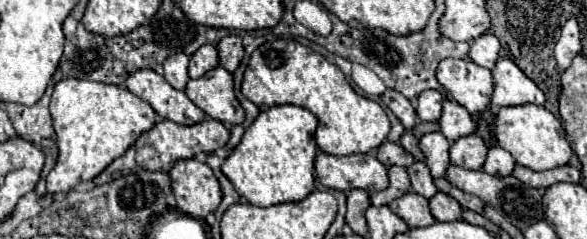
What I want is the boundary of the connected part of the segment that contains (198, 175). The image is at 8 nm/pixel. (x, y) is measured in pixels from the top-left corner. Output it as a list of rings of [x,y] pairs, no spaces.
[[[183,159],[175,163],[169,175],[177,207],[183,213],[195,219],[205,219],[219,207],[223,191],[207,163],[201,163],[197,159]]]

